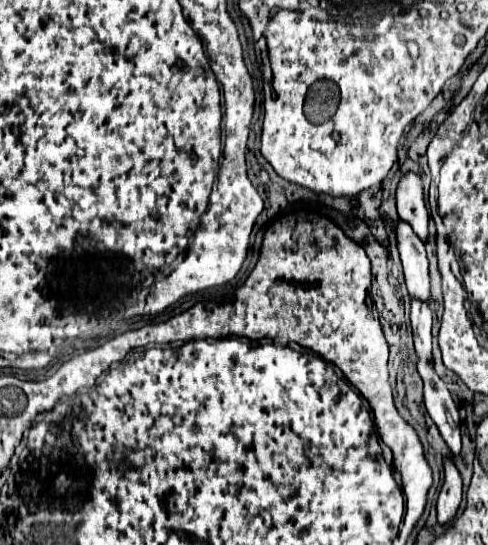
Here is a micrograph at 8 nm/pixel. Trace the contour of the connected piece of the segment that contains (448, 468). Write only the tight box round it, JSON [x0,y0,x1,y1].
[437,459,463,525]

